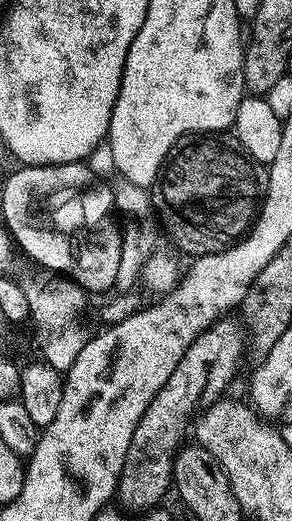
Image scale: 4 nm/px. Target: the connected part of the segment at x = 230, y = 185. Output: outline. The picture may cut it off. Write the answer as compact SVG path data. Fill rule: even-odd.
M191 136L186 140L180 141L172 146L171 153L167 155L163 167L159 170L159 176L155 180L155 185L150 191L151 205L154 206L158 221L167 229L167 234L190 256L198 256L201 254L219 254L222 250L228 250L229 247L235 245L248 230L255 224L255 217L259 215L259 210L263 206L263 199L267 196L267 171L268 167L262 162L253 160L248 156L242 148L236 148L234 145L226 146L219 136Z

